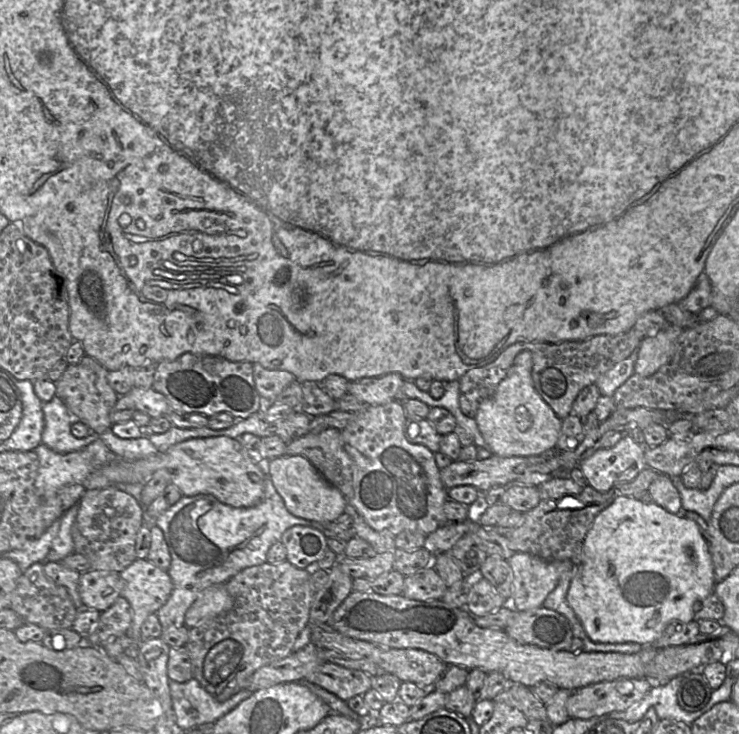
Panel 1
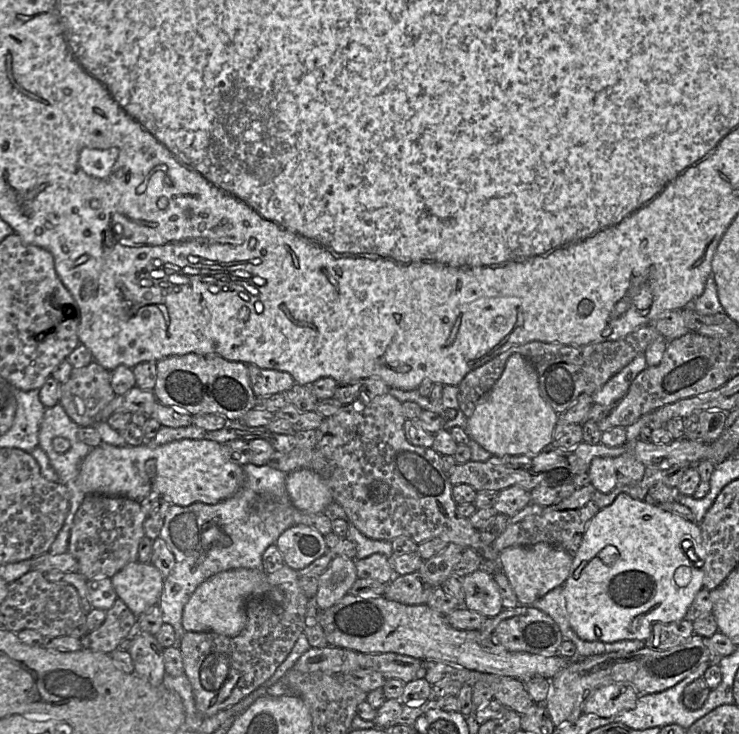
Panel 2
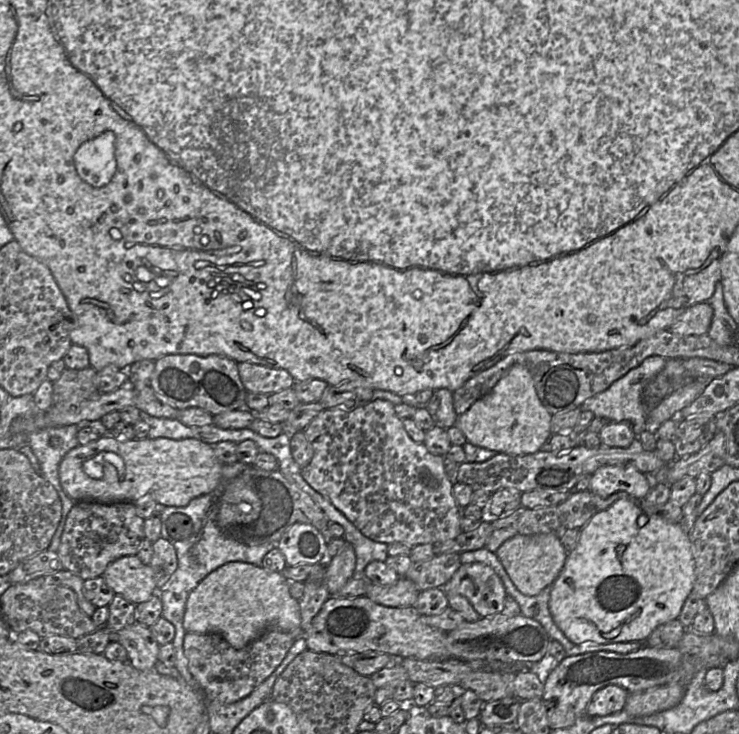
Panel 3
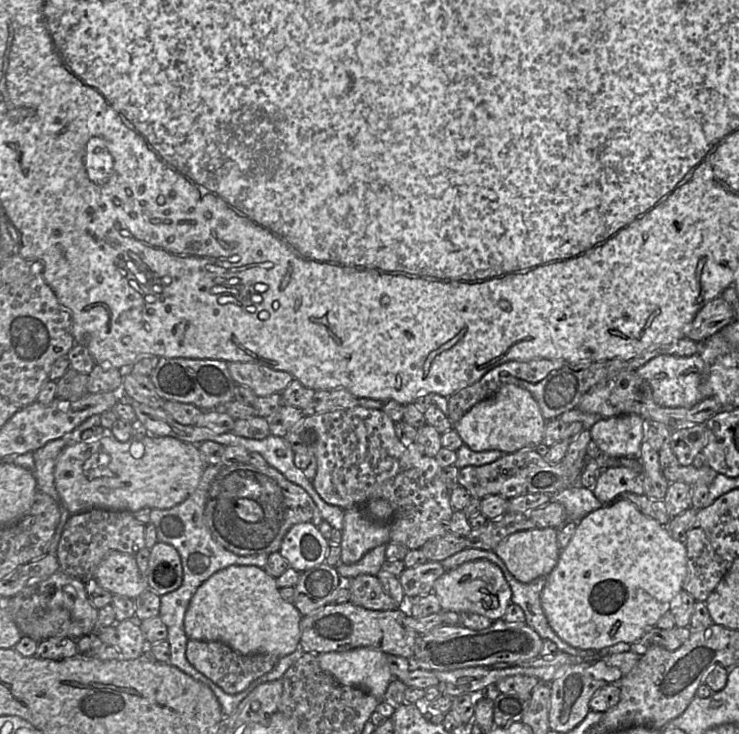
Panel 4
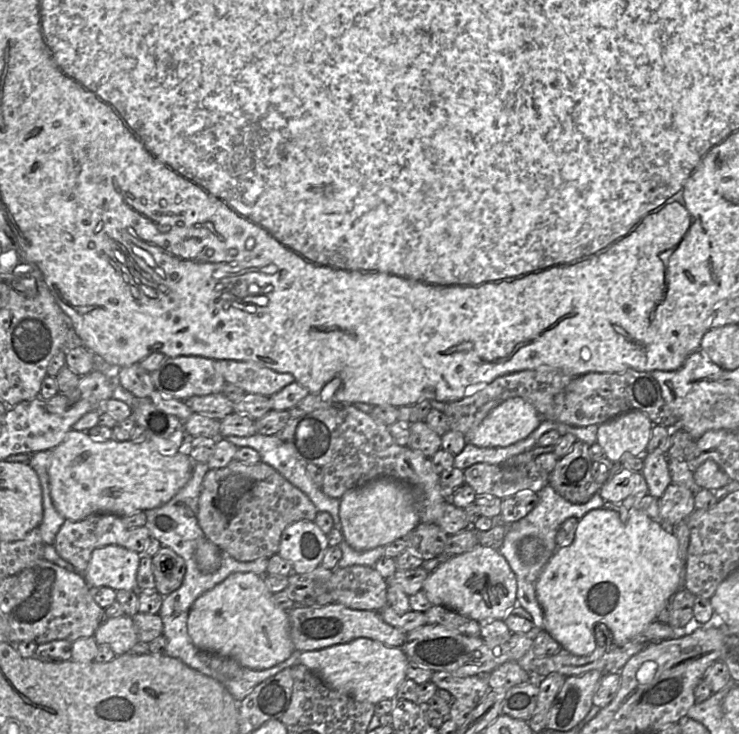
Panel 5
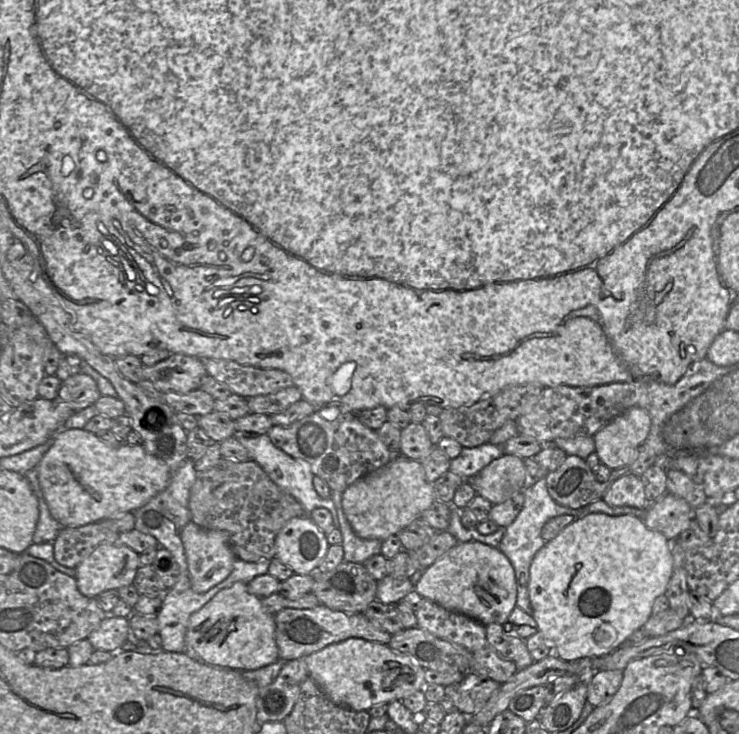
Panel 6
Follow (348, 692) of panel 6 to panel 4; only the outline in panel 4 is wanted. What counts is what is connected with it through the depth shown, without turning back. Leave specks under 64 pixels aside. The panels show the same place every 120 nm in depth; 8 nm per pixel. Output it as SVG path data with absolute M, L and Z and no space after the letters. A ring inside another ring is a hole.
M359 647L344 652L317 654L321 669L340 684L367 691L379 701L394 679L388 665L388 654L370 647Z

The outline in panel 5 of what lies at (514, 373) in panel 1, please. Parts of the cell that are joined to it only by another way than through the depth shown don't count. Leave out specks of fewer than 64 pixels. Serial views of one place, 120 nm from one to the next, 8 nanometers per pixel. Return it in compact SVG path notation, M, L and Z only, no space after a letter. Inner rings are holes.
M520 397L510 398L494 409L474 429L464 434L467 443L477 447L507 447L527 438L541 423L541 415L528 401Z

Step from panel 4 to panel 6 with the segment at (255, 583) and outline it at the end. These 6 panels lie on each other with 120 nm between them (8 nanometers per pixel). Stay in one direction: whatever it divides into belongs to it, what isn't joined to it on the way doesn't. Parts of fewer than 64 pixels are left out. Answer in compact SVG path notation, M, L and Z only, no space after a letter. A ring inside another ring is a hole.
M238 581L220 590L190 616L186 632L187 655L209 665L247 671L279 659L274 615L263 607L262 598L248 591L247 584Z

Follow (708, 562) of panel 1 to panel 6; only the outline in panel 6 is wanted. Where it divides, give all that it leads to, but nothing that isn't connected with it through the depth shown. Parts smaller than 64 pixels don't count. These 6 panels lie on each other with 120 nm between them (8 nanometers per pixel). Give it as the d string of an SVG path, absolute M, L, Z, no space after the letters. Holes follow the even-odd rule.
M589 513L584 517L576 518L574 522L563 528L554 539L546 542L534 555L530 564L528 591L533 610L532 617L537 623L538 631L551 645L554 654L567 662L586 657L603 657L621 647L633 632L641 629L652 615L654 600L666 593L672 576L673 556L670 544L671 541L661 532L648 528L644 521L636 516L629 514L611 516L605 513Z

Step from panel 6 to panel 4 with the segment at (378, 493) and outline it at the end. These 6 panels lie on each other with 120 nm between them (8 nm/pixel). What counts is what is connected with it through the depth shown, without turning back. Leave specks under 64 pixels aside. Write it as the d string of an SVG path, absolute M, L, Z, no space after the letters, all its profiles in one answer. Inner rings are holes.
M363 507L344 511L344 525L340 543L343 564L358 562L368 551L390 542L390 528L387 523L375 522Z

